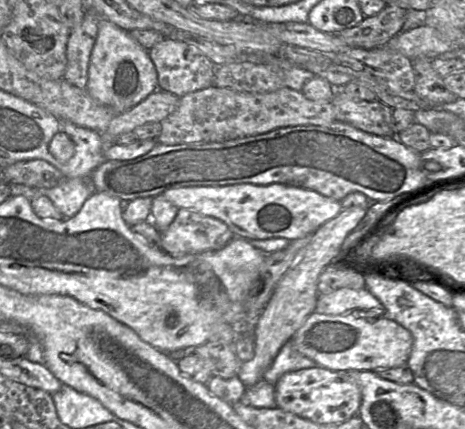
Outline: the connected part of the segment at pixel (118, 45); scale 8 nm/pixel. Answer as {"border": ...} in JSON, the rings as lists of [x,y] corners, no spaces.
{"border":[[[106,18],[100,19],[88,66],[86,90],[96,102],[108,106],[115,114],[128,111],[158,89],[157,71],[148,50],[128,32]]]}

